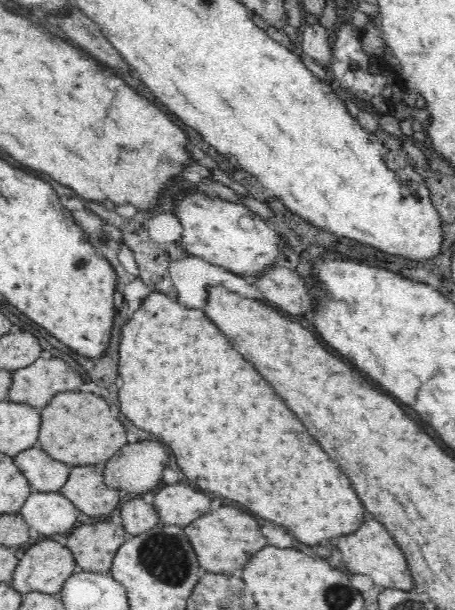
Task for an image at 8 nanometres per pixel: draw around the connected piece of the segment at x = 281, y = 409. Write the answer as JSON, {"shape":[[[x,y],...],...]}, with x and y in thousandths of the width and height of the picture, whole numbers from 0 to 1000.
{"shape":[[[330,479],[319,487],[314,500],[301,507],[301,513],[292,513],[288,526],[266,543],[266,566],[262,566],[262,615],[270,621],[270,631],[262,638],[266,677],[284,690],[292,690],[297,700],[305,700],[314,707],[336,707],[349,716],[349,723],[363,726],[380,739],[398,772],[437,802],[481,808],[508,821],[530,825],[556,844],[569,844],[574,851],[587,851],[609,861],[622,861],[626,867],[640,867],[640,874],[657,887],[670,887],[670,893],[692,893],[705,884],[763,877],[763,874],[789,867],[802,851],[798,848],[802,834],[798,834],[789,815],[780,811],[767,785],[745,772],[745,762],[736,756],[727,756],[719,749],[719,743],[710,743],[705,730],[675,710],[675,703],[666,703],[666,693],[648,684],[648,677],[640,677],[631,661],[596,638],[596,631],[587,631],[587,625],[578,625],[578,618],[569,618],[569,611],[560,611],[560,605],[552,605],[552,598],[543,598],[543,592],[534,592],[534,585],[525,585],[525,579],[516,579],[516,572],[508,572],[508,566],[499,566],[499,552],[481,539],[473,539],[473,533],[464,533],[464,526],[455,526],[455,520],[446,520],[446,513],[433,507],[402,503],[380,487],[369,487],[358,480]]]}

